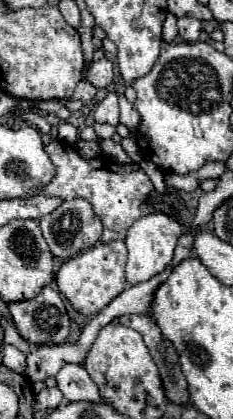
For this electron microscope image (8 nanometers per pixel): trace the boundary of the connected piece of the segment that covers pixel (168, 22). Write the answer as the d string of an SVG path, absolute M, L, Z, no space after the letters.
M167 17L163 23L163 39L165 41L175 41L177 39L177 17Z

